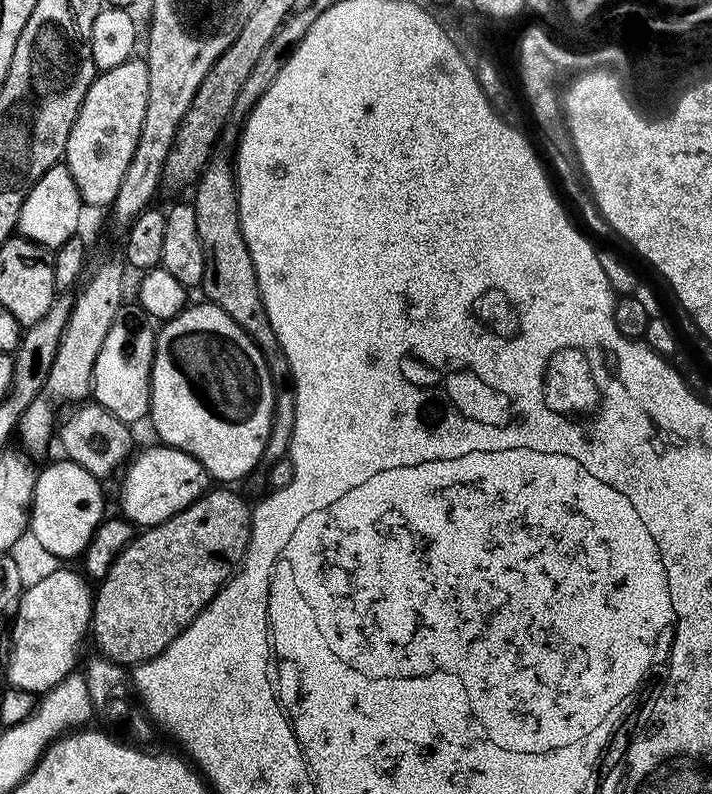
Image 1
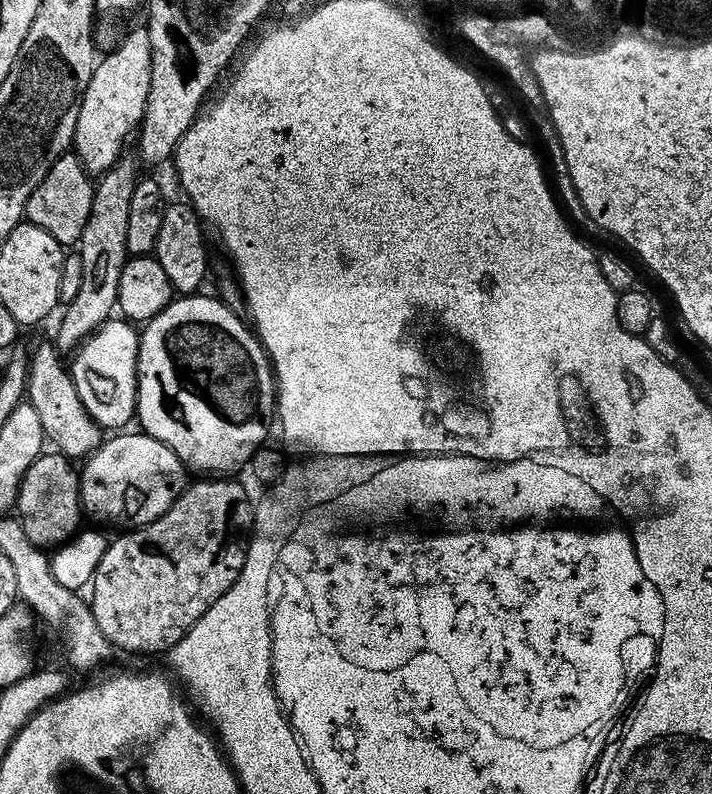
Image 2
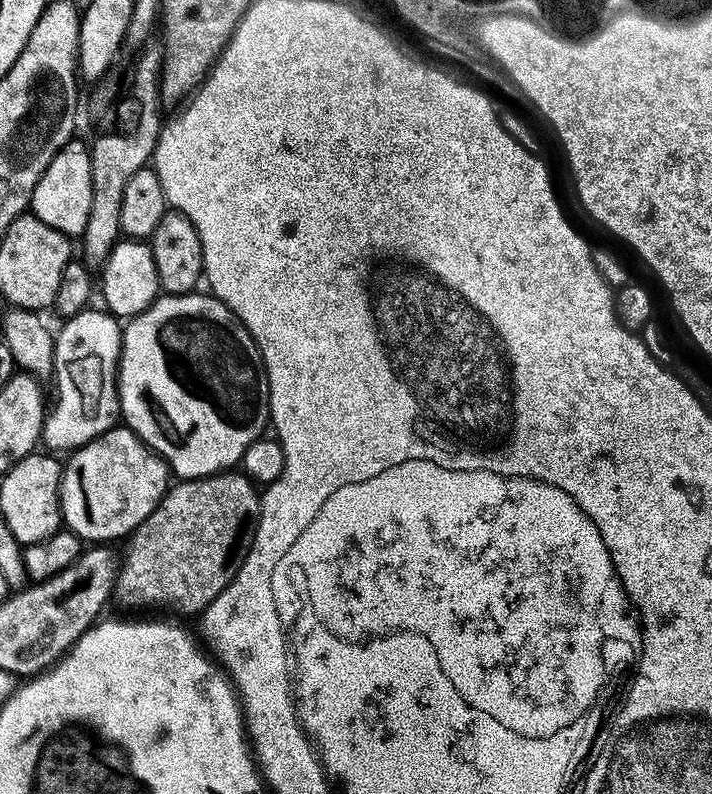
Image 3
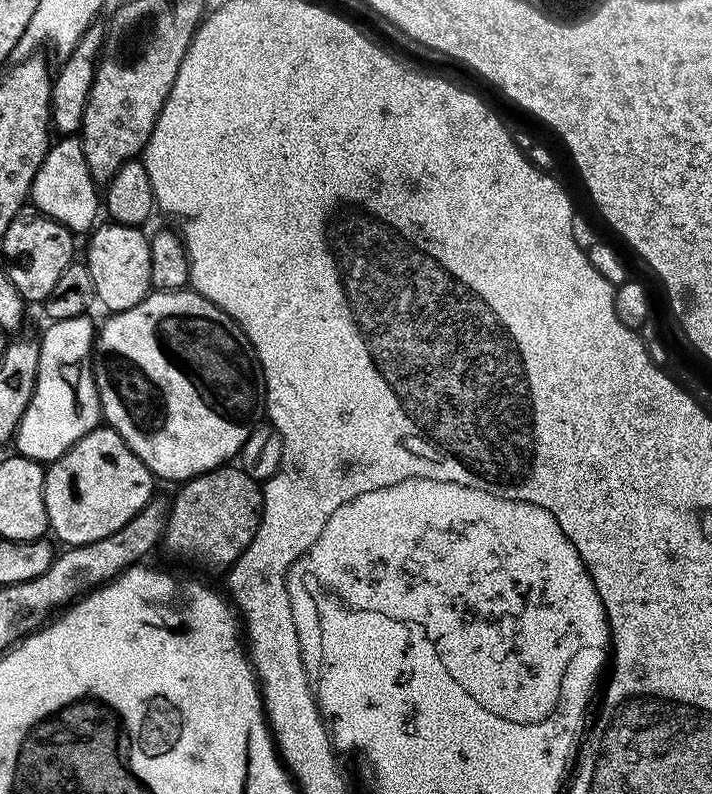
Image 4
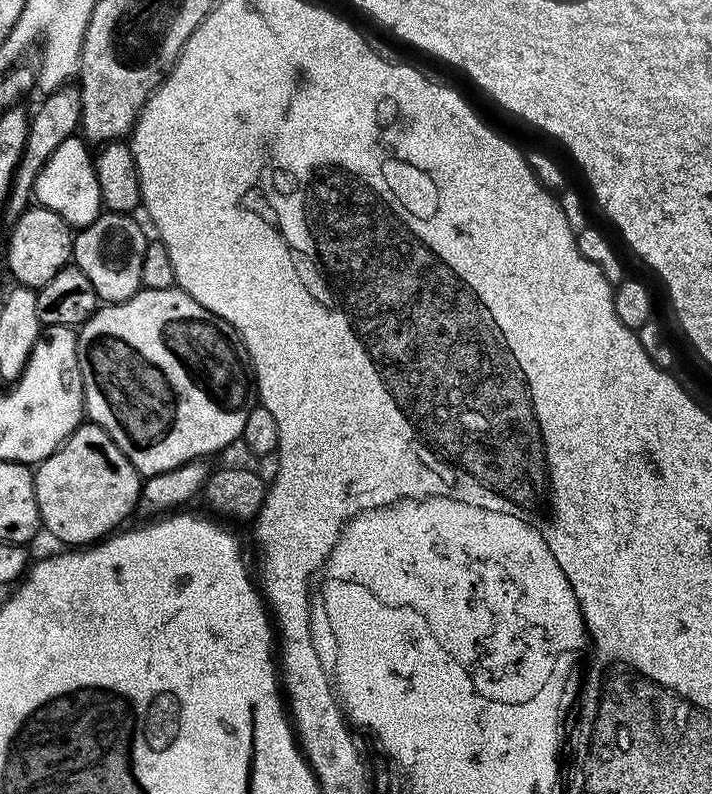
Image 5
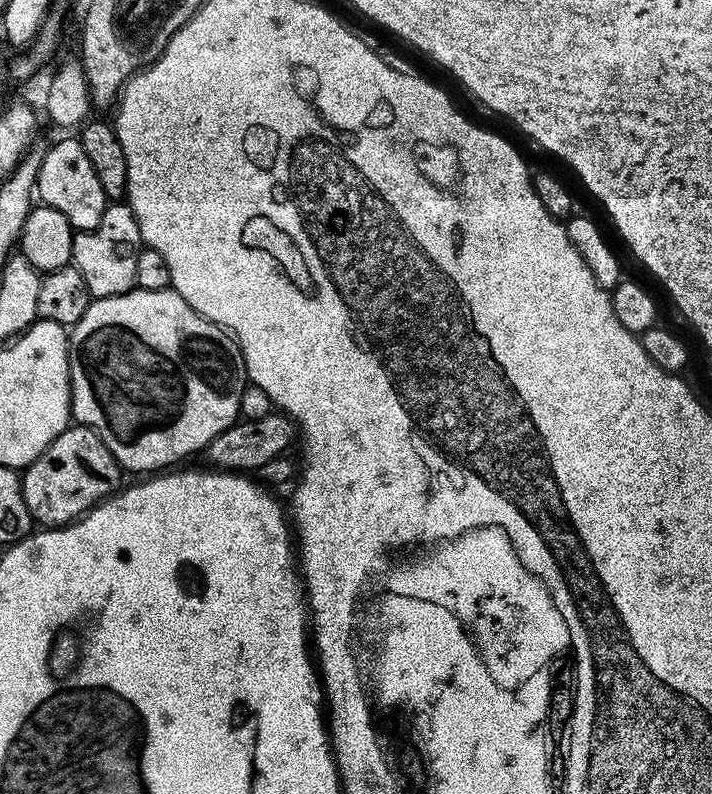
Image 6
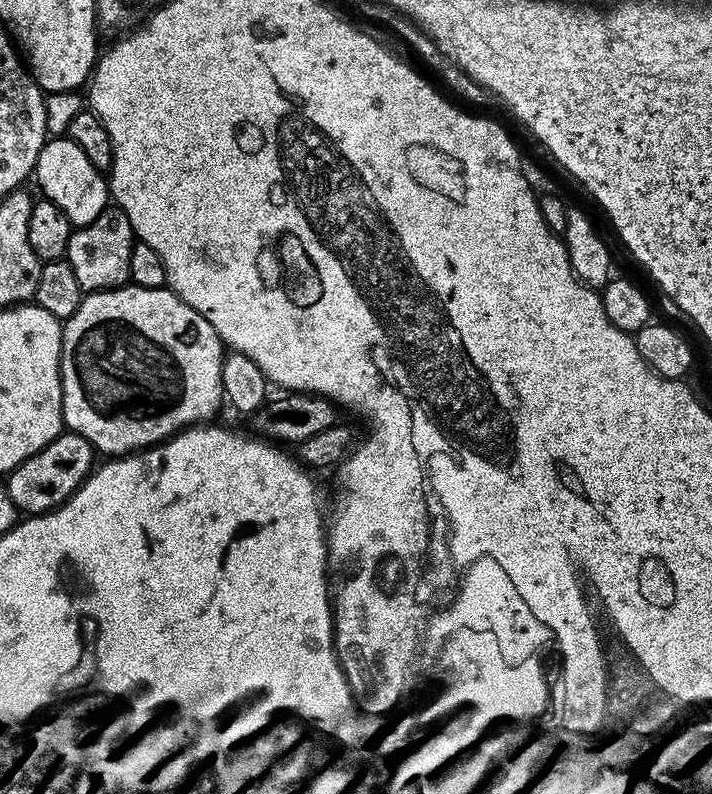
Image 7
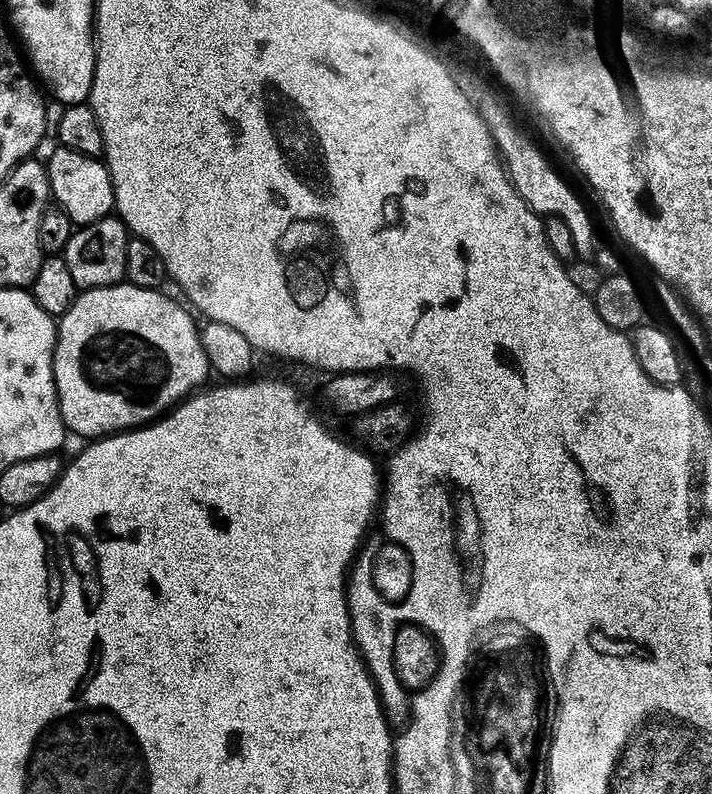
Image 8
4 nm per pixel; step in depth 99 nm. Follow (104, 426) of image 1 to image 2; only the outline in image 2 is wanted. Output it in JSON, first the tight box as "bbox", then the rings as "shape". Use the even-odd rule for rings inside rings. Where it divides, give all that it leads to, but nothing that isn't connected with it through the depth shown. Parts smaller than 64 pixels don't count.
{"bbox":[26,343,102,458],"shape":[[[55,343],[40,344],[30,352],[28,362],[28,390],[26,403],[34,406],[38,419],[42,422],[42,430],[55,451],[69,457],[87,458],[100,447],[102,429],[90,418],[90,414],[82,406],[78,398],[78,390],[72,381],[71,371],[62,361],[61,353]]]}

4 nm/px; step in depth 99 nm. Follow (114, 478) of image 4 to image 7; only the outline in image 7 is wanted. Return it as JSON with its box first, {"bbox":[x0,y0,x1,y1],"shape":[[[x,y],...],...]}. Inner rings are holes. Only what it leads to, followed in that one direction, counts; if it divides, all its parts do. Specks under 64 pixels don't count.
{"bbox":[7,431,94,514],"shape":[[[61,431],[54,442],[7,473],[8,493],[14,506],[24,514],[43,514],[51,512],[59,504],[65,504],[91,474],[94,467],[92,456],[94,457],[94,449],[89,440],[82,438],[77,432]]]}

